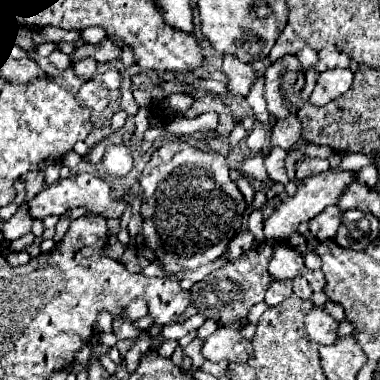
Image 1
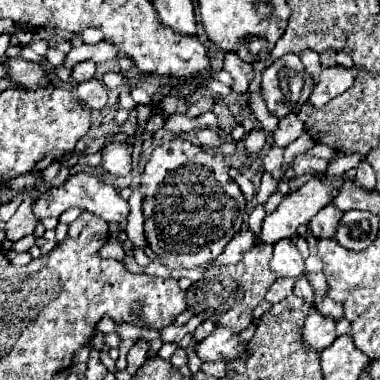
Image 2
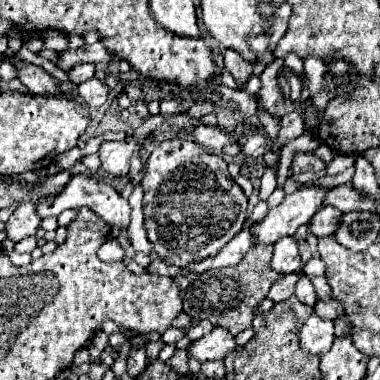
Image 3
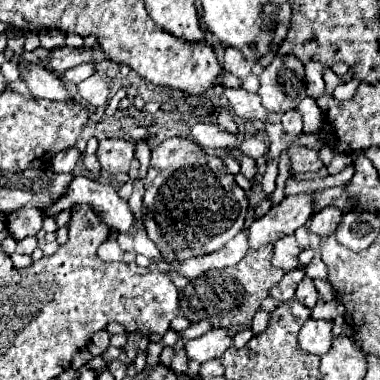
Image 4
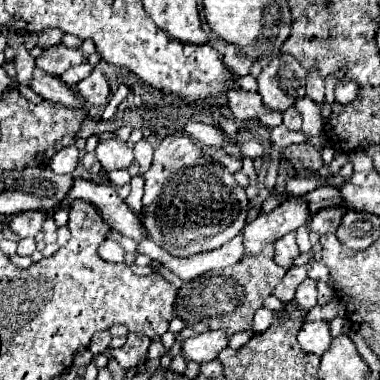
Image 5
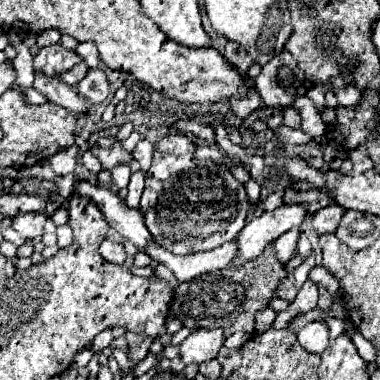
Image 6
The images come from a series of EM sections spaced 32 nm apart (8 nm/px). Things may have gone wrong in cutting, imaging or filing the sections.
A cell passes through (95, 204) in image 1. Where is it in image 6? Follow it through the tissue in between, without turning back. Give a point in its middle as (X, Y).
(130, 223)

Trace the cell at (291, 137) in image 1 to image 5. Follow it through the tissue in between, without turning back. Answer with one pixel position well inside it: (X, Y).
(293, 122)

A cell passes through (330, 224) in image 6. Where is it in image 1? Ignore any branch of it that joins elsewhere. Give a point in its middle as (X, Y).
(323, 228)

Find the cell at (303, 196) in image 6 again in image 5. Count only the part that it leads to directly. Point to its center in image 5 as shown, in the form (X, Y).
(321, 198)

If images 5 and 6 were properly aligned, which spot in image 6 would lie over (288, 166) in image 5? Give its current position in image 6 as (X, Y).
(288, 166)

